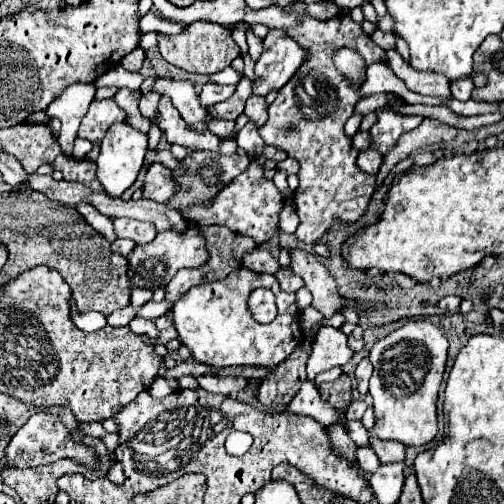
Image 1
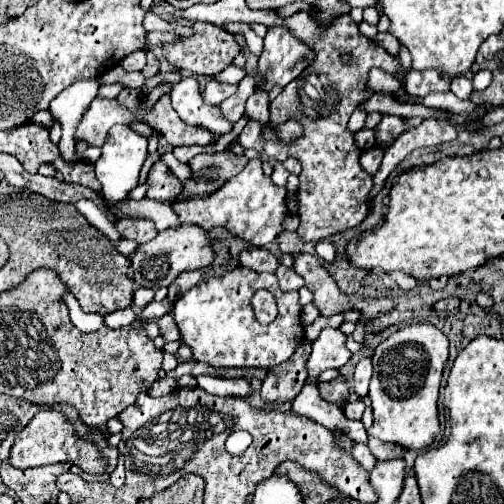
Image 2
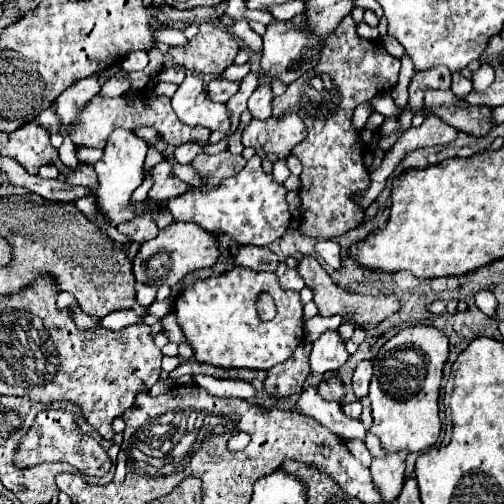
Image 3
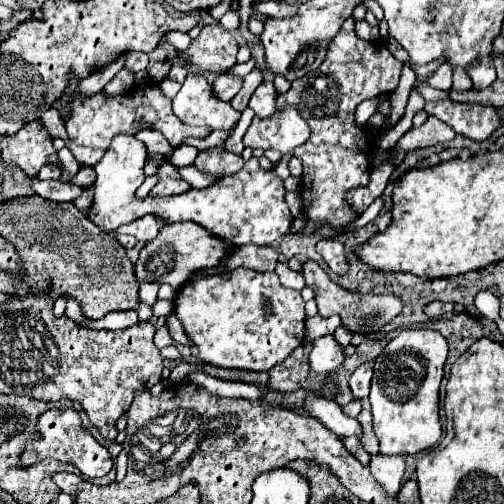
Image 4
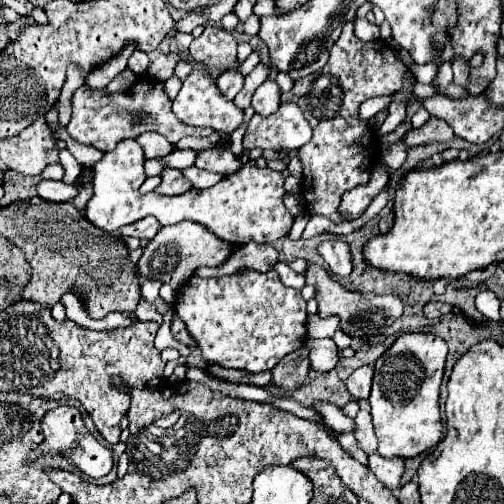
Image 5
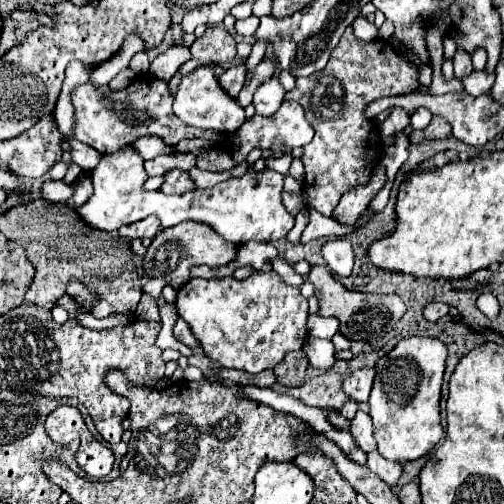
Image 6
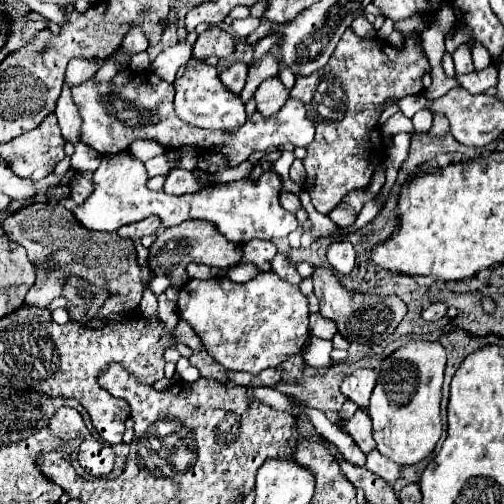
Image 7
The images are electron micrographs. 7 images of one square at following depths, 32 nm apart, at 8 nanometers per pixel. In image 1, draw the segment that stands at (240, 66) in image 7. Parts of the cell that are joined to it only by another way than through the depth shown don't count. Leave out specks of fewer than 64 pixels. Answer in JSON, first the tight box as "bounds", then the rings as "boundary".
{"bounds":[200,84,234,106],"boundary":[[[204,84],[202,88],[202,94],[200,94],[200,104],[204,106],[212,106],[212,104],[218,104],[222,100],[228,100],[232,94],[234,94],[234,86],[220,86],[220,84]]]}

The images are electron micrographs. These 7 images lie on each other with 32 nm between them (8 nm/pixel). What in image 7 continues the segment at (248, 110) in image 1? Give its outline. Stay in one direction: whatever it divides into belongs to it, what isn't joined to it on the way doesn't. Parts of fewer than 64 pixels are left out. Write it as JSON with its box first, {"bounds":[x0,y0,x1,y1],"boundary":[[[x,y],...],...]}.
{"bounds":[254,78,288,116],"boundary":[[[270,78],[270,80],[264,80],[258,86],[258,90],[254,94],[254,100],[256,100],[256,110],[260,114],[272,116],[288,100],[288,90],[284,88],[284,84],[278,78]]]}

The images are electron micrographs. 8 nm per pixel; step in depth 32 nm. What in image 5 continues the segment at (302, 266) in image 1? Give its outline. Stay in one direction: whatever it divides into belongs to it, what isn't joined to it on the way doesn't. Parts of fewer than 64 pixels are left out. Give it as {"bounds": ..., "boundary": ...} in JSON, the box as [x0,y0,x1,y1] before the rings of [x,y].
{"bounds":[306,264,404,338],"boundary":[[[308,264],[306,272],[306,284],[314,286],[316,290],[316,302],[318,302],[318,314],[320,316],[340,316],[342,320],[342,330],[348,334],[348,336],[358,336],[358,338],[372,338],[372,336],[378,336],[378,334],[384,334],[384,330],[402,314],[404,310],[404,304],[398,296],[394,294],[388,294],[388,296],[378,296],[378,294],[360,294],[360,292],[350,292],[346,290],[344,286],[340,286],[338,282],[334,282],[330,278],[330,274],[318,266],[318,264]]]}

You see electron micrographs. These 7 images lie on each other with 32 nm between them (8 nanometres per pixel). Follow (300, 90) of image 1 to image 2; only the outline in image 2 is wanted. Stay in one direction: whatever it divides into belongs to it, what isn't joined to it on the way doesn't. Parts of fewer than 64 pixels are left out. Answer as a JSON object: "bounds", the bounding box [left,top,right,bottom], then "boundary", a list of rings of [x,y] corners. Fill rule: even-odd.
{"bounds":[262,12,394,242],"boundary":[[[296,12],[296,36],[302,36],[308,46],[314,50],[314,62],[300,74],[300,78],[292,80],[276,100],[270,104],[270,120],[264,126],[262,134],[266,142],[276,142],[276,126],[284,124],[284,120],[296,118],[304,128],[304,134],[290,142],[288,152],[302,164],[300,172],[300,188],[296,192],[298,202],[298,236],[304,242],[322,240],[334,232],[352,228],[364,220],[368,214],[368,196],[372,190],[372,176],[364,172],[358,164],[360,150],[354,144],[354,136],[346,132],[348,118],[356,110],[356,106],[370,96],[366,92],[366,78],[372,66],[380,66],[394,74],[392,56],[380,48],[374,40],[360,34],[358,26],[344,14],[332,24],[322,26],[306,12]],[[340,52],[350,52],[354,56],[354,66],[346,68],[338,62]]]}

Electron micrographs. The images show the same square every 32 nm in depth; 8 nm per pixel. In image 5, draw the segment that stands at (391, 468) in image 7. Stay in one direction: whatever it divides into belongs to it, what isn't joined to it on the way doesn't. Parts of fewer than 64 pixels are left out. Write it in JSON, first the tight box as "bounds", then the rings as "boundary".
{"bounds":[368,454,404,492],"boundary":[[[370,454],[368,460],[368,468],[372,470],[372,474],[390,490],[396,492],[400,488],[400,478],[404,474],[404,460],[396,458],[384,458],[380,454]]]}

